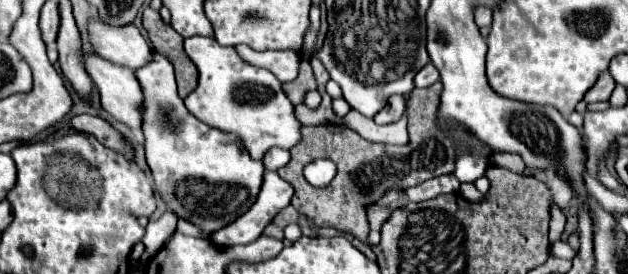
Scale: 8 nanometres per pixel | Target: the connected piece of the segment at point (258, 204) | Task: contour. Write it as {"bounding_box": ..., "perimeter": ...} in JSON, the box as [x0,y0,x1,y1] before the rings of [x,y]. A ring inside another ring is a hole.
{"bounding_box":[211,171,294,247],"perimeter":[[[265,171],[261,190],[253,207],[239,221],[221,229],[211,237],[217,247],[245,245],[259,237],[271,219],[291,203],[294,189],[277,172]]]}

